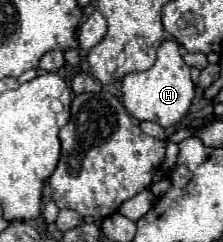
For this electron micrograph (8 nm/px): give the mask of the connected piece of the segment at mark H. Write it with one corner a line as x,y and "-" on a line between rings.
175,41
161,43
157,51
157,61
151,69
129,73
123,77
123,105
137,121
153,121
161,127
173,127
177,125
183,115
189,111
191,101
195,97
195,85
189,77
189,67
185,65
179,45

